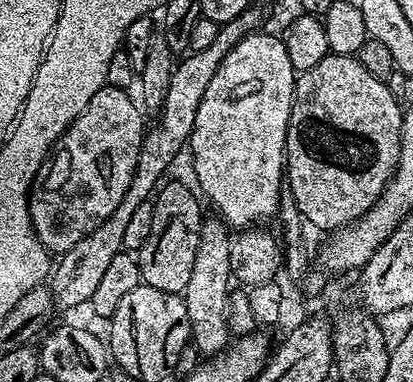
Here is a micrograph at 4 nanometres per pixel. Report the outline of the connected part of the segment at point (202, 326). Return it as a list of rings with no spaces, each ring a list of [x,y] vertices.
[[[210,216],[203,221],[200,228],[200,248],[196,252],[196,261],[192,263],[192,280],[188,280],[188,288],[184,292],[190,321],[190,336],[202,356],[221,354],[232,338],[226,319],[232,289],[231,241],[231,231],[221,218]]]

